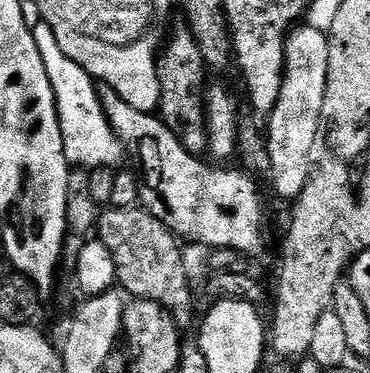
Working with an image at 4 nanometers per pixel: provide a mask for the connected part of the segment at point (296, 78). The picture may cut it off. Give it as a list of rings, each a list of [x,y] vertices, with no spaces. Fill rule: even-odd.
[[[303,23],[287,34],[287,60],[281,95],[269,114],[269,157],[279,164],[279,193],[288,203],[305,191],[309,179],[309,151],[317,139],[319,120],[325,103],[325,83],[329,75],[329,43],[327,34]]]

